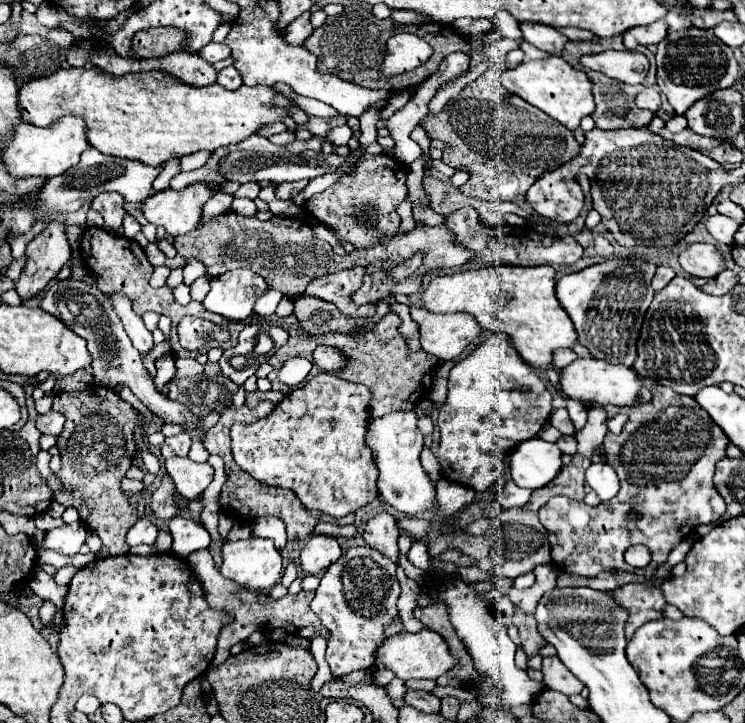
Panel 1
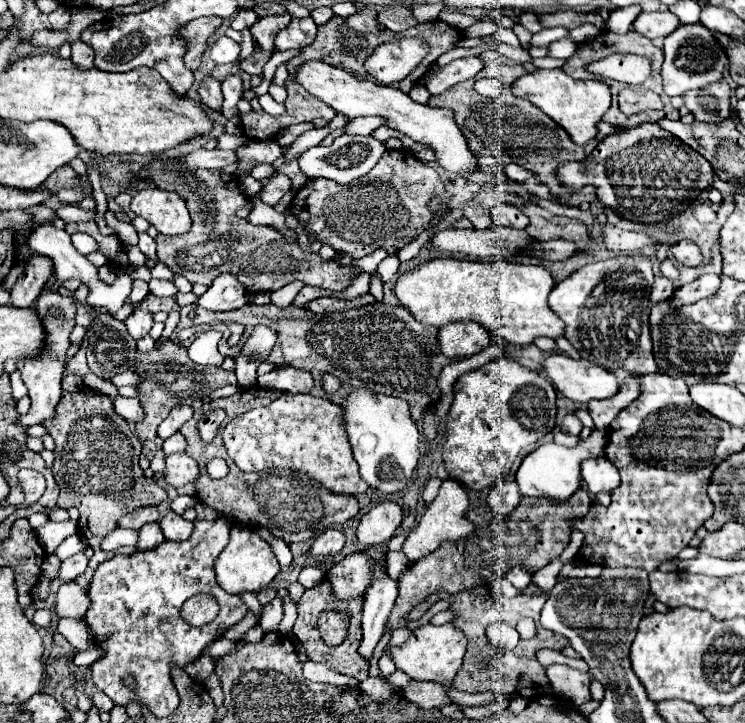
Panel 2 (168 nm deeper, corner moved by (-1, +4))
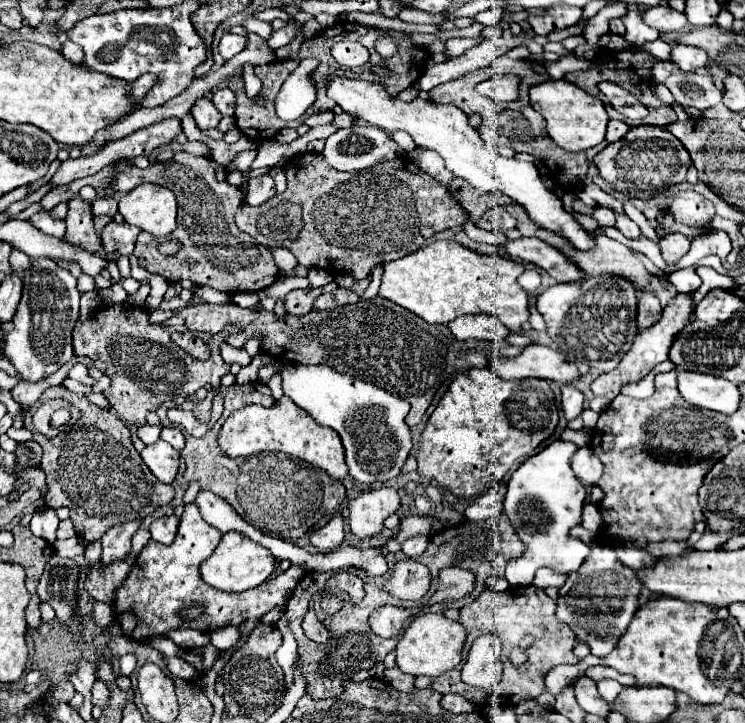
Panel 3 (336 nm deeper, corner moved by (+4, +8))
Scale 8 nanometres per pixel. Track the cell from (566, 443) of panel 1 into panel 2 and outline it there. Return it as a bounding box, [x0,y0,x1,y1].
[562,412,582,436]

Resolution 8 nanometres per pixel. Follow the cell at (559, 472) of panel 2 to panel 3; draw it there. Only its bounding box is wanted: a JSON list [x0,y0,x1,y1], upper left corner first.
[505,440,585,528]

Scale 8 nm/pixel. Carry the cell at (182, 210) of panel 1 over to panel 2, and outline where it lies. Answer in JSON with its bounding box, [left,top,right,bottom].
[130,188,190,236]

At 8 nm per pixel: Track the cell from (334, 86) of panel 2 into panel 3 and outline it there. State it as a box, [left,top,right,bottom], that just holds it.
[325,76,593,250]

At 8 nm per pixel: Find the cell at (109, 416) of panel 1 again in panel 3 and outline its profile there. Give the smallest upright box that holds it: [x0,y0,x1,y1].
[24,386,175,542]

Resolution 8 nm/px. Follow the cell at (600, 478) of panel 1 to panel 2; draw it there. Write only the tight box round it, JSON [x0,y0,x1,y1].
[582,458,620,492]

